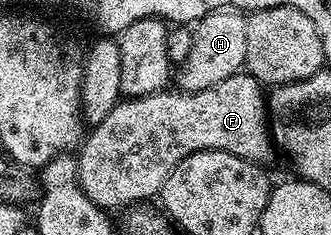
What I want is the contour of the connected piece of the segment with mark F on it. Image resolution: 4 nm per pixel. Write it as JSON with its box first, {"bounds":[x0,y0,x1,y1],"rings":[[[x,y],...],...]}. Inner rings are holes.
{"bounds":[77,72,273,210],"rings":[[[237,72],[196,93],[171,92],[120,100],[82,138],[77,149],[77,184],[100,209],[122,210],[154,198],[173,167],[197,151],[229,151],[256,163],[270,159],[273,141],[265,124],[265,89],[250,73]]]}

